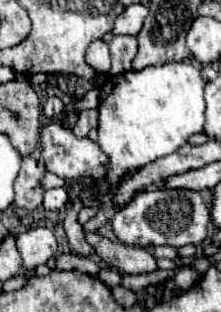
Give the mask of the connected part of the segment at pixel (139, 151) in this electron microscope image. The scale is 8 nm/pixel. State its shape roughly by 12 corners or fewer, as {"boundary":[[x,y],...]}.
{"boundary":[[191,62],[111,76],[99,92],[91,184],[125,174],[205,126],[205,80]]}

